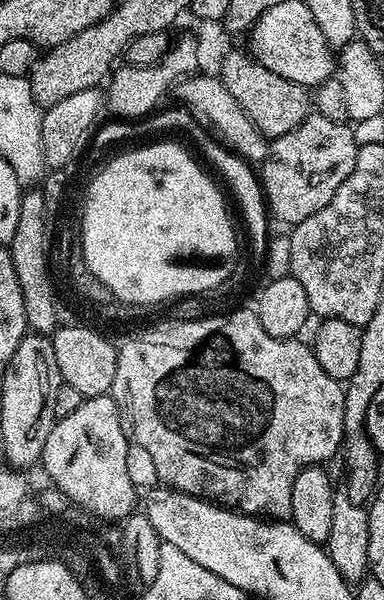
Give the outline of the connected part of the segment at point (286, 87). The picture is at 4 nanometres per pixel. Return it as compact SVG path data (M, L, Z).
M232 48L218 76L226 84L226 88L230 88L230 96L234 96L238 104L242 104L246 116L254 120L256 127L269 140L298 128L298 124L302 124L310 113L310 94L305 87L270 72L269 68L244 50L242 52L238 48Z

